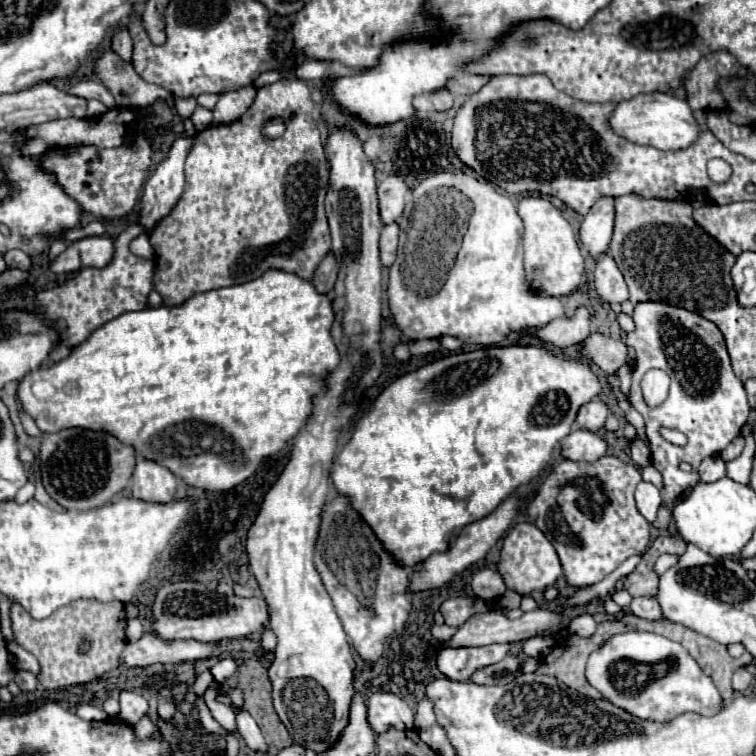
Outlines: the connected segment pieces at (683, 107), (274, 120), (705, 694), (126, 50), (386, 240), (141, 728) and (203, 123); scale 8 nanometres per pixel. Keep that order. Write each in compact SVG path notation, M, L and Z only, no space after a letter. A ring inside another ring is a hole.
M651 92L651 94L637 94L631 100L623 100L617 104L617 108L611 114L611 126L613 130L635 142L635 144L645 144L653 146L657 150L683 150L695 144L699 134L705 130L705 124L699 124L695 120L695 114L687 100L675 98L665 92Z
M271 116L265 120L261 132L263 132L263 138L267 140L275 140L279 138L283 132L285 132L285 126L287 126L287 120L283 120L281 116Z
M621 632L611 636L599 650L595 650L589 656L587 662L587 682L601 692L605 700L615 704L617 708L623 708L635 718L641 720L651 720L651 722L667 722L673 720L675 716L687 714L687 712L697 712L701 716L713 716L715 712L721 710L721 696L711 682L709 676L701 672L693 656L677 642L667 640L665 636L651 634L651 632Z
M119 28L117 32L113 32L111 36L111 48L123 58L123 60L131 60L131 50L133 50L133 42L131 36L127 32L127 28Z
M389 224L383 228L381 232L381 264L387 268L395 262L395 254L397 254L397 236L399 236L399 226L397 224Z
M143 716L143 720L135 726L135 738L137 740L145 740L151 734L153 734L153 724L151 724L151 720L147 716Z
M197 106L197 108L195 108L195 112L193 112L193 116L191 116L191 120L193 120L195 130L199 132L199 130L203 130L203 128L207 128L207 126L211 124L211 120L213 120L213 112L211 112L211 110L207 110L207 108Z

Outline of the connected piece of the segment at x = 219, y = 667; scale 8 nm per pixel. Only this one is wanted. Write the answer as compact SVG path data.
M225 658L217 660L217 664L211 666L209 670L211 670L211 674L213 674L213 678L215 678L217 682L223 682L223 680L227 680L229 676L233 676L237 668L238 664L235 659Z

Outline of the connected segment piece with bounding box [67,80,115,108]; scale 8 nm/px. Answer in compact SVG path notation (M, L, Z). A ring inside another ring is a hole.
M83 80L83 82L77 82L73 86L67 88L67 92L71 92L71 96L79 96L79 98L85 98L85 100L101 100L107 108L113 108L115 102L113 102L113 96L99 84L99 82L93 82L93 80Z

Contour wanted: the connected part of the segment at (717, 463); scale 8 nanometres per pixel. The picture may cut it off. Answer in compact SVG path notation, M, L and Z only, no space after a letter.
M721 456L705 458L701 462L701 466L699 466L699 476L701 476L701 482L715 482L715 480L727 476L725 460Z

